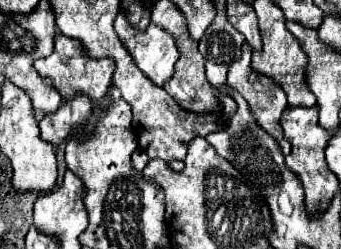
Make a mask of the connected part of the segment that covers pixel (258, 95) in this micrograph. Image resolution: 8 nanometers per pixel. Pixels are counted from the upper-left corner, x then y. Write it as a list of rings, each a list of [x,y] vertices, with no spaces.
[[[243,44],[243,56],[239,62],[235,62],[231,68],[229,68],[229,76],[227,76],[227,86],[235,92],[239,92],[247,104],[249,104],[249,110],[251,114],[255,116],[255,122],[259,128],[263,128],[269,136],[275,138],[275,142],[281,146],[281,152],[285,156],[289,156],[291,152],[291,144],[287,144],[287,140],[283,138],[283,128],[281,128],[281,116],[287,108],[287,96],[285,92],[267,76],[259,76],[257,72],[251,70],[251,48],[247,44]]]

